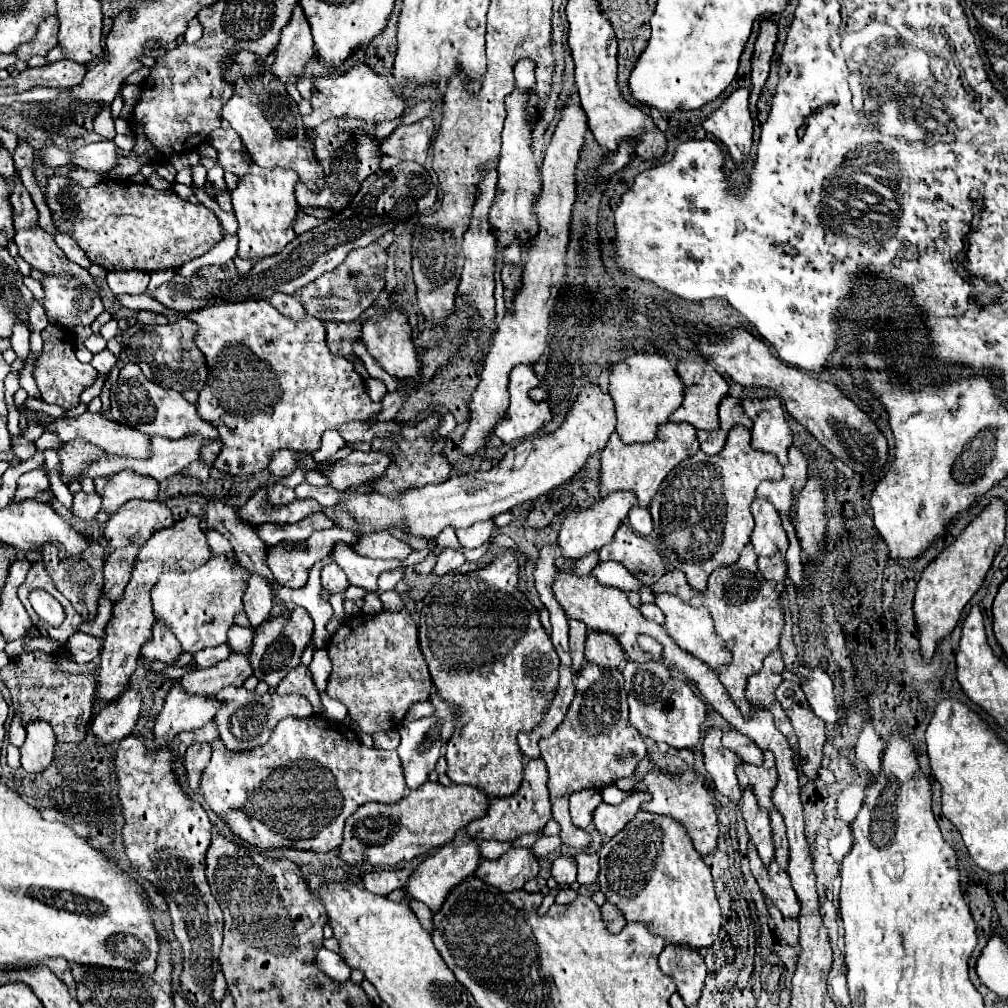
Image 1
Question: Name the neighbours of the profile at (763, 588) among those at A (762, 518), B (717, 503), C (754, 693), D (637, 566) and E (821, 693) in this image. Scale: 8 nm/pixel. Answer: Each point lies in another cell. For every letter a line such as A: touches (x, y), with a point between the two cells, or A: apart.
A: touches (754, 549)
B: touches (709, 574)
C: touches (753, 674)
D: touches (658, 579)
E: apart

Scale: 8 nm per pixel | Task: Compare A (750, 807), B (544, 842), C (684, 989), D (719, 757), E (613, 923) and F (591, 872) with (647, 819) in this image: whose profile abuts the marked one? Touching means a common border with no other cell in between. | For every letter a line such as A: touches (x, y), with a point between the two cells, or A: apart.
A: apart
B: apart
C: touches (683, 946)
D: apart
E: touches (618, 910)
F: touches (598, 866)

